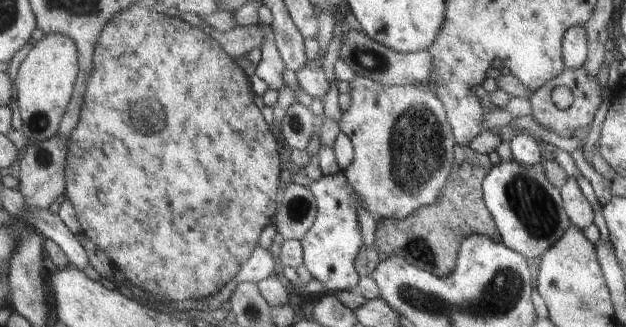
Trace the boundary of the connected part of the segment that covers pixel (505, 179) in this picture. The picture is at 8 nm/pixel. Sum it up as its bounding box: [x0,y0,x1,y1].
[484,132,570,258]

